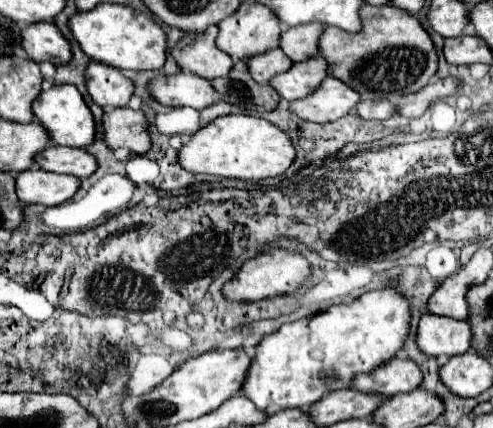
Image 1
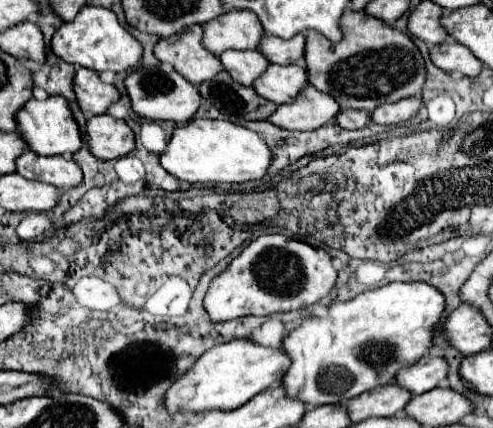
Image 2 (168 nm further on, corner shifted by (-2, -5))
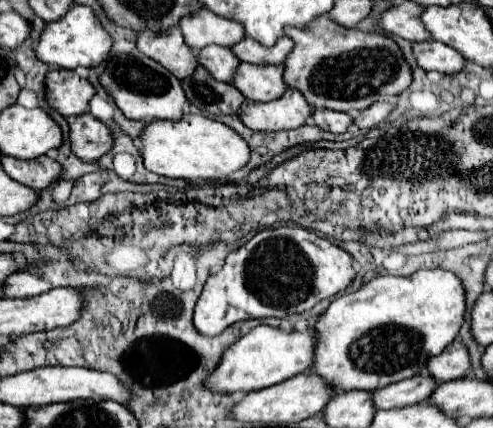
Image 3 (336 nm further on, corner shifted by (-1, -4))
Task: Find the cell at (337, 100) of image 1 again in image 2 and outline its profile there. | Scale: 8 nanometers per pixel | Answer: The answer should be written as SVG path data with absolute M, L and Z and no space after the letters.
M306 85L294 103L280 105L268 121L284 129L314 131L320 125L334 121L338 113L340 105L336 105L332 95L324 95L322 91L316 91L316 87Z

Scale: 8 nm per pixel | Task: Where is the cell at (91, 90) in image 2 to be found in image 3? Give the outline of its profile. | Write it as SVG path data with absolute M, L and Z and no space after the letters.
M65 68L49 70L45 86L47 104L65 118L83 114L89 100L95 96L95 88L85 78L79 78L73 70Z

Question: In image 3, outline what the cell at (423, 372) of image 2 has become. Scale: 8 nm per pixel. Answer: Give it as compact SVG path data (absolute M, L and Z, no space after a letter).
M455 338L439 356L429 358L427 368L429 368L429 374L435 376L439 382L463 378L471 368L469 350L461 342L461 338Z

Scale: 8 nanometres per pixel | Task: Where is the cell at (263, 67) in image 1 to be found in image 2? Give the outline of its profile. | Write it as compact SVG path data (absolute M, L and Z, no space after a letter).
M224 51L220 55L220 61L224 63L224 69L232 75L234 81L242 85L252 85L256 75L268 67L268 59L260 55L260 51Z

